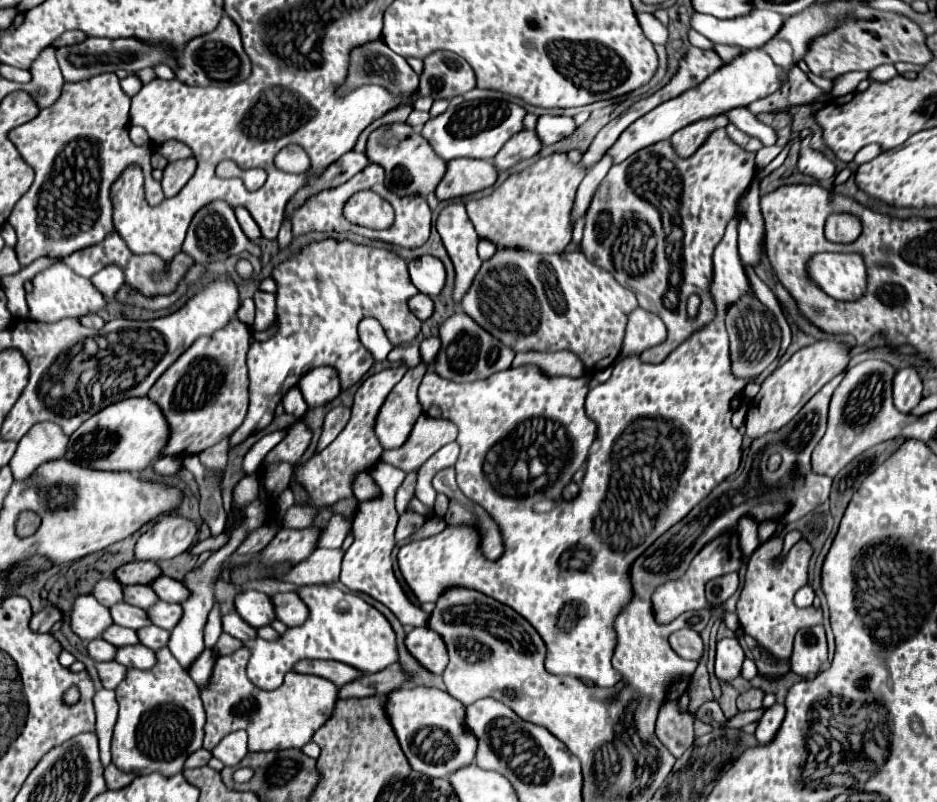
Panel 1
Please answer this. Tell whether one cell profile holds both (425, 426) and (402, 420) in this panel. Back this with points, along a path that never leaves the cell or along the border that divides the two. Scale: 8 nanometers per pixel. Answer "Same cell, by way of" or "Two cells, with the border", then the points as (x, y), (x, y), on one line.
Two cells, with the border (383, 450), (391, 451), (403, 447), (404, 443), (408, 442), (408, 437), (410, 437), (416, 421), (423, 414)

